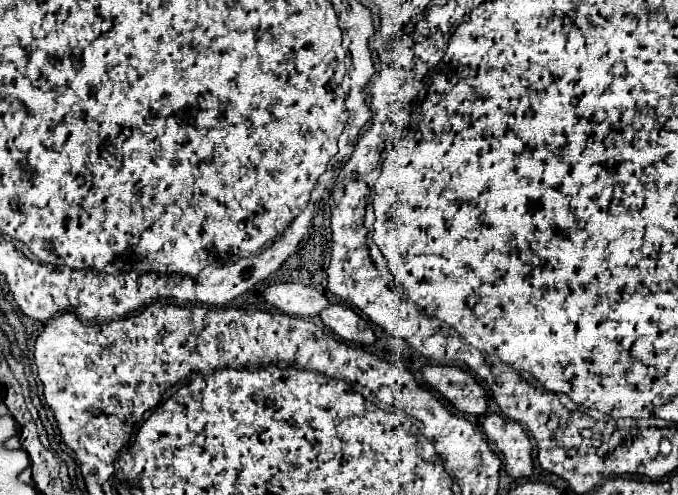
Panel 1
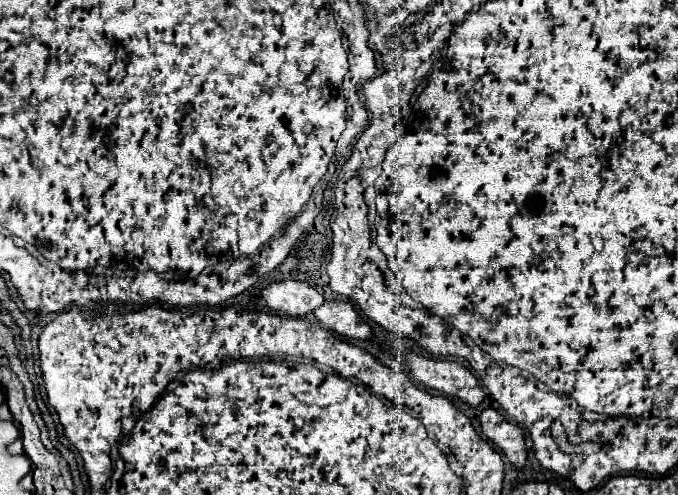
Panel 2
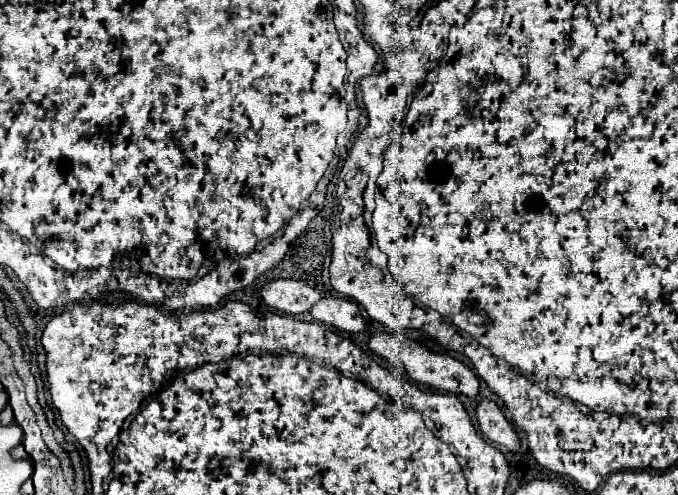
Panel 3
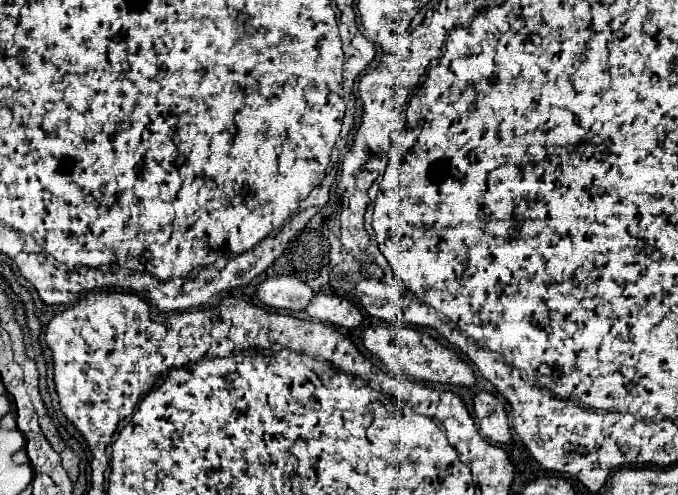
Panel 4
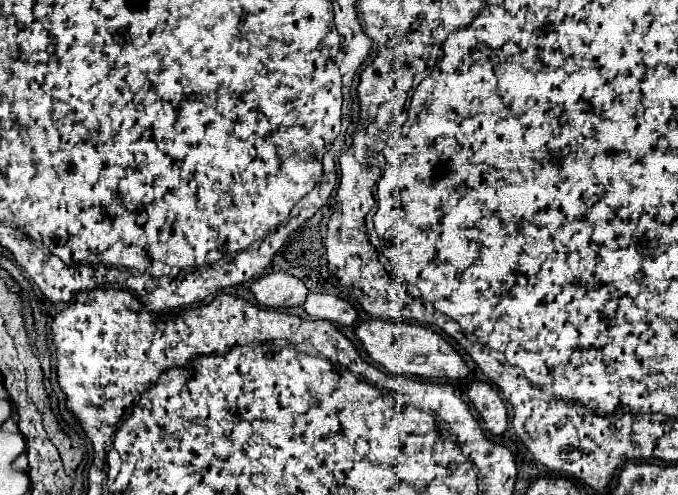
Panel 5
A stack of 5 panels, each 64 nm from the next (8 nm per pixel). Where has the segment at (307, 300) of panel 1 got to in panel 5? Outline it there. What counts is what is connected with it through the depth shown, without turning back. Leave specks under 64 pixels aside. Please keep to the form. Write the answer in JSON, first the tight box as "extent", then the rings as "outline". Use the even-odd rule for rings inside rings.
{"extent":[252,272,308,308],"outline":[[[270,272],[270,274],[260,276],[252,284],[252,292],[256,300],[268,308],[302,306],[308,294],[302,280],[286,272]]]}

